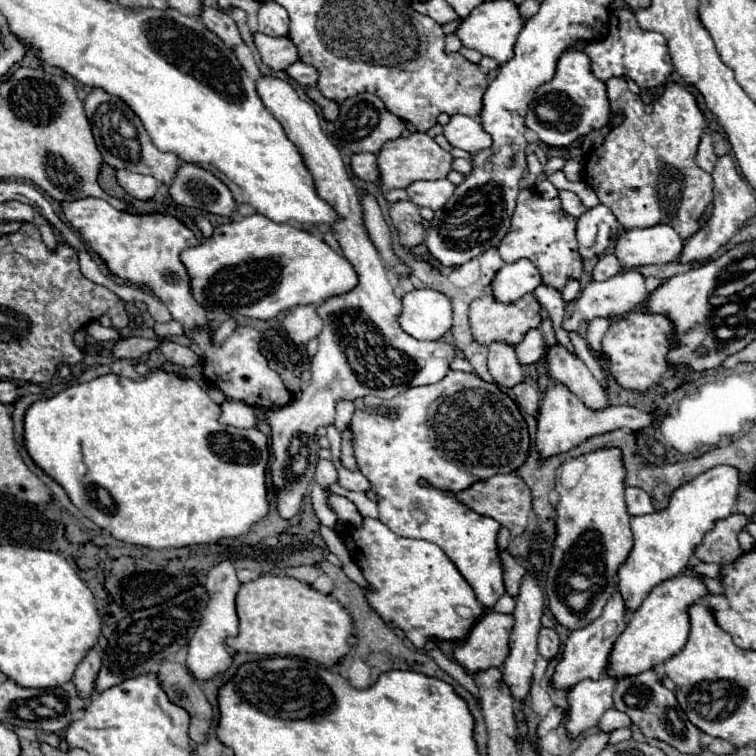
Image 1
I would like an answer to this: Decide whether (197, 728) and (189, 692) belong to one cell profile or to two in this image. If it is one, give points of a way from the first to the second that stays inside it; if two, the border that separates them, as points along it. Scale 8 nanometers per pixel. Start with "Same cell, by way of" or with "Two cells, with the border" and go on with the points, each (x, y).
Same cell, by way of (199, 710)

